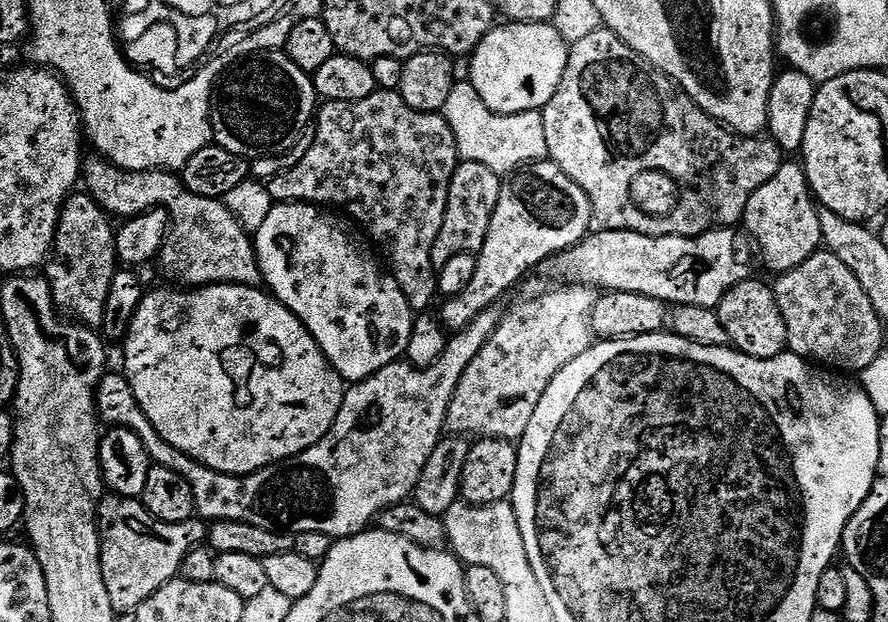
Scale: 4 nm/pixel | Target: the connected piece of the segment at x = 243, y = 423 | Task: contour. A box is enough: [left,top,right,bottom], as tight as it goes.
[122,284,346,476]

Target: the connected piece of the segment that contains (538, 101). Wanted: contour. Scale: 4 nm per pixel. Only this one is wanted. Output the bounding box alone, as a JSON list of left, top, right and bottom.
[470,22,570,114]

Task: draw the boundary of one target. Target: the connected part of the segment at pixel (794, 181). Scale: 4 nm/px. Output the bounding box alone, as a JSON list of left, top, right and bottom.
[742,162,824,274]

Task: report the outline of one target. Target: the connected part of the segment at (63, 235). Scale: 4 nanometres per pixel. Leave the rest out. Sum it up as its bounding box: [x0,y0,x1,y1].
[46,194,118,326]

